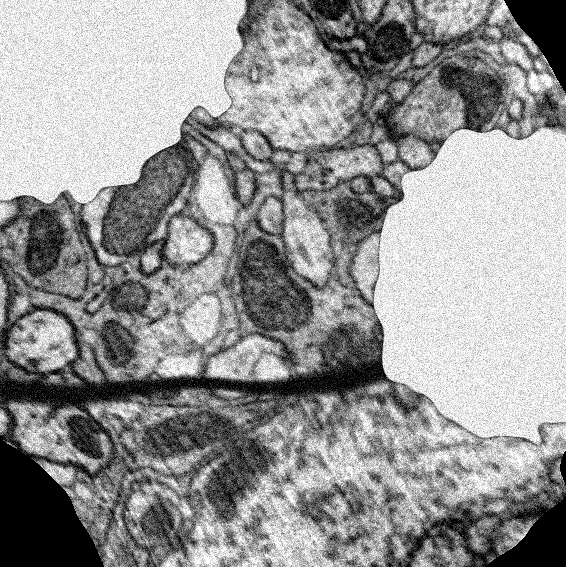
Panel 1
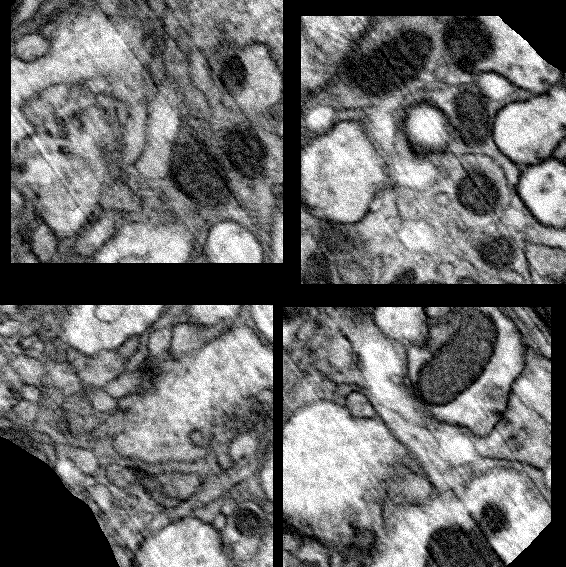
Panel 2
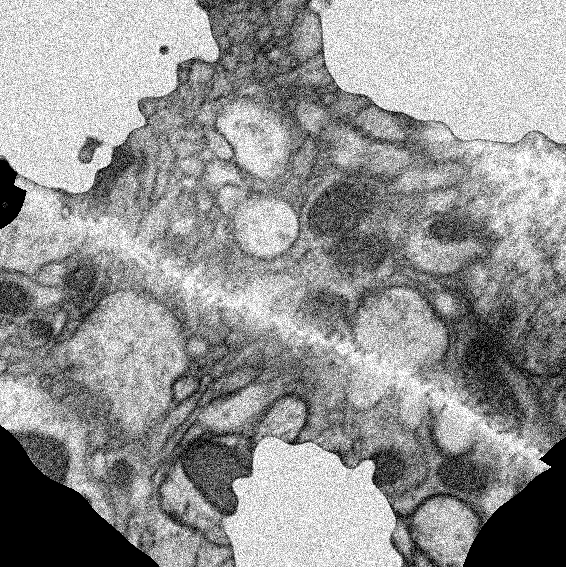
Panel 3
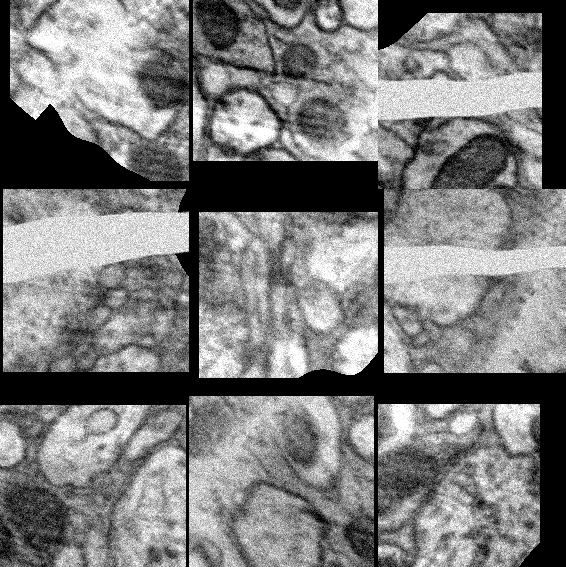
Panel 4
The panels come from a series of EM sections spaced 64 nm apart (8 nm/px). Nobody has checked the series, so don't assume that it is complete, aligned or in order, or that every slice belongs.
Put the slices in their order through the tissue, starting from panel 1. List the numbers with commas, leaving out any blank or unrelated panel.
1, 3, 2, 4

